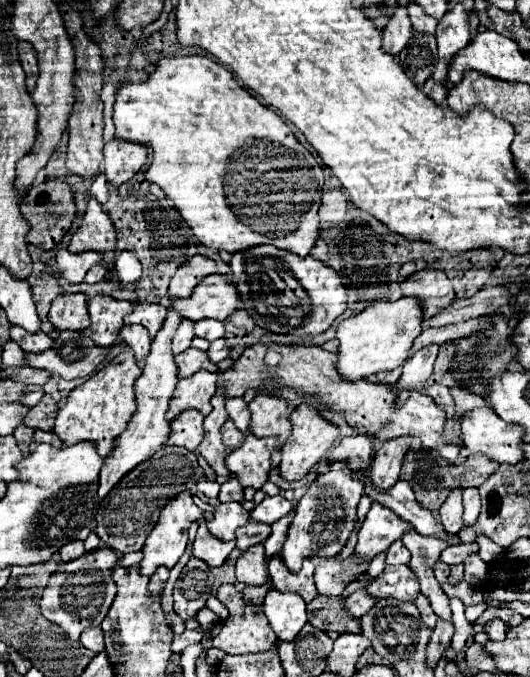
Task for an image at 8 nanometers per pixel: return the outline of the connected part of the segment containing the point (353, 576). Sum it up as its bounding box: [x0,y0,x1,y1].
[315,556,367,596]

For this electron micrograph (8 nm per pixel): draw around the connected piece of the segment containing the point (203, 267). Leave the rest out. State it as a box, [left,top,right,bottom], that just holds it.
[169,254,217,298]

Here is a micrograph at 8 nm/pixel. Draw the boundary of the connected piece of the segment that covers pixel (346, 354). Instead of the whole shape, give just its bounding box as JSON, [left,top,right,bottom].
[337,296,423,380]

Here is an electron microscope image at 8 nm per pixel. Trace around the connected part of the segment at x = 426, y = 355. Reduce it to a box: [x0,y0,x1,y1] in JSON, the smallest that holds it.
[395,346,439,392]

